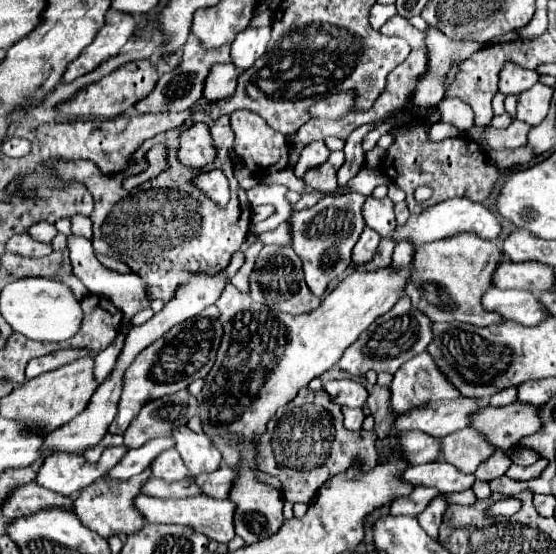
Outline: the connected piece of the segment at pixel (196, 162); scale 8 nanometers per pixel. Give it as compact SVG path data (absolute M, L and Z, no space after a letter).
M194 123L180 131L178 159L188 169L204 169L214 163L216 149L212 147L212 135L204 123Z

